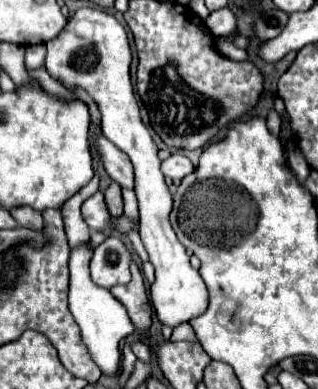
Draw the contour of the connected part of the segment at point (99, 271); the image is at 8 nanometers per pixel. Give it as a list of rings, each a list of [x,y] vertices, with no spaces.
[[[109,235],[93,253],[91,279],[101,287],[125,285],[131,281],[129,273],[131,253],[117,235]]]

